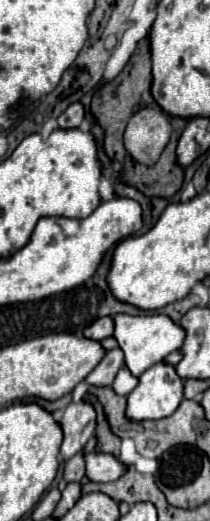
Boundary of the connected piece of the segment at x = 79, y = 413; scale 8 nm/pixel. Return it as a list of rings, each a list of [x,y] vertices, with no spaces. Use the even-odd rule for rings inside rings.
[[[88,402],[68,404],[60,418],[60,428],[64,432],[64,440],[60,446],[60,458],[70,460],[94,436],[94,430],[96,430],[94,408]]]

